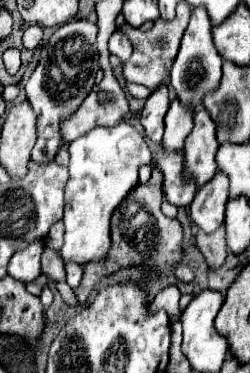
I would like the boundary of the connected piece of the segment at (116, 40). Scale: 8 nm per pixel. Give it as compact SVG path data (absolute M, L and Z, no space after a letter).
M116 30L116 32L110 36L108 48L110 48L110 54L118 56L122 62L126 62L126 60L132 56L132 44L128 42L128 38L124 38L124 34L120 34L120 30Z

